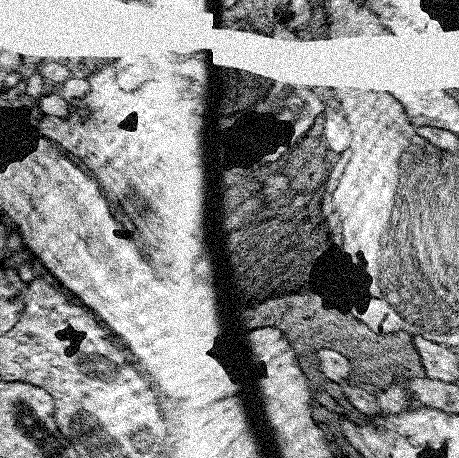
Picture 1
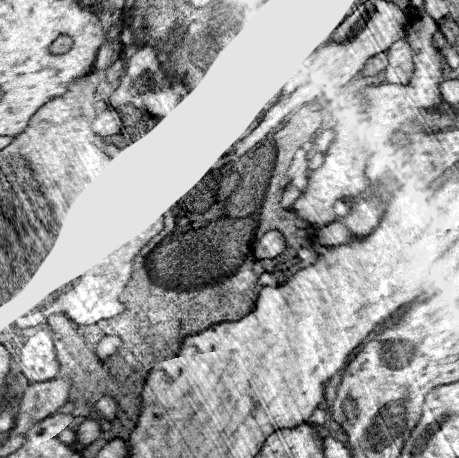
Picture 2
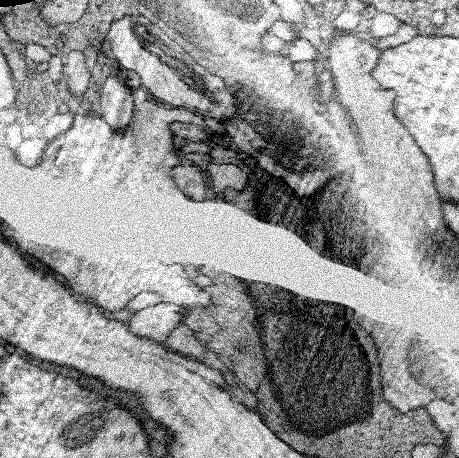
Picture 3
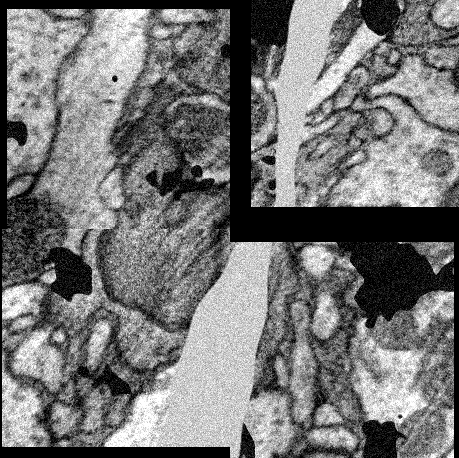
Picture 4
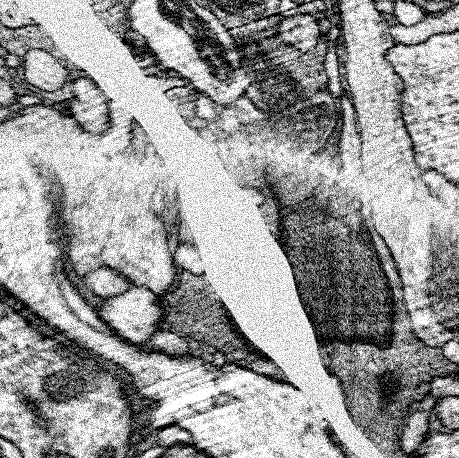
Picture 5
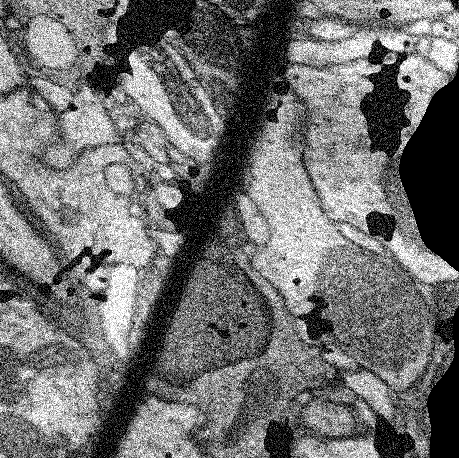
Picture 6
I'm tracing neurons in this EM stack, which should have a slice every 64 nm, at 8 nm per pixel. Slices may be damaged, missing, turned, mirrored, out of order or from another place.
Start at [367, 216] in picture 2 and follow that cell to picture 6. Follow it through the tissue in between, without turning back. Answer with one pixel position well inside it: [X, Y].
[117, 307]

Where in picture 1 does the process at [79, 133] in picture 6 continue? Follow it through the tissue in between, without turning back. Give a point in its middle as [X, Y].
[133, 72]

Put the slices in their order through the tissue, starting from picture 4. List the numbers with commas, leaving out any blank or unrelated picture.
4, 6, 5, 3, 1, 2

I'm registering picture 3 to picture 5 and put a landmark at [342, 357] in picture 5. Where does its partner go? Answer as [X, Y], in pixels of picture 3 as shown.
[331, 451]

